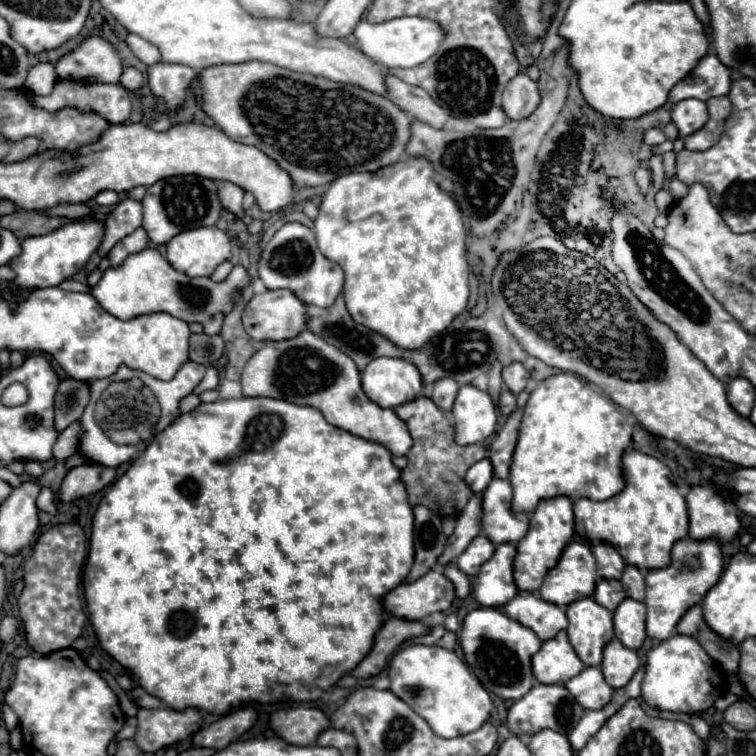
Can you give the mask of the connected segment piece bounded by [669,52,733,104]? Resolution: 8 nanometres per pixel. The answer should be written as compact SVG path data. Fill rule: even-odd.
M715 52L701 58L697 68L681 80L669 96L669 102L679 102L685 98L697 98L707 102L713 96L727 96L729 86L733 84L733 70L725 66Z

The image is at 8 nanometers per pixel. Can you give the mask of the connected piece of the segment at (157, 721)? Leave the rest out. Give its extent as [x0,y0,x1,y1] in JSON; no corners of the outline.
[137,708,203,752]

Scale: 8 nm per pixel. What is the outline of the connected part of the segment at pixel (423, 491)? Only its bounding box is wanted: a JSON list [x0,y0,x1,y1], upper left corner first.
[395,398,487,518]

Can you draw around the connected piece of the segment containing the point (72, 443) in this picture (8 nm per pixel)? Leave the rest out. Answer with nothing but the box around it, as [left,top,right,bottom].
[53,422,81,460]

